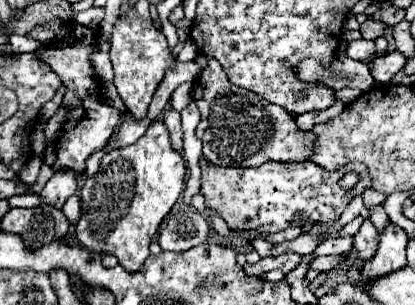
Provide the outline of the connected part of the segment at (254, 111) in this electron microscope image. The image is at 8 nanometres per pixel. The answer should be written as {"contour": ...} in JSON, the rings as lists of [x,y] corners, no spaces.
{"contour":[[[209,59],[207,67],[203,69],[201,77],[195,81],[193,87],[193,101],[197,103],[201,111],[201,123],[195,129],[195,135],[203,141],[203,155],[209,163],[221,165],[221,167],[259,167],[267,161],[307,161],[315,147],[315,133],[313,131],[301,131],[295,125],[293,115],[289,115],[285,109],[281,109],[275,103],[269,103],[265,97],[259,97],[257,93],[245,91],[243,87],[237,87],[229,81],[219,61]]]}

